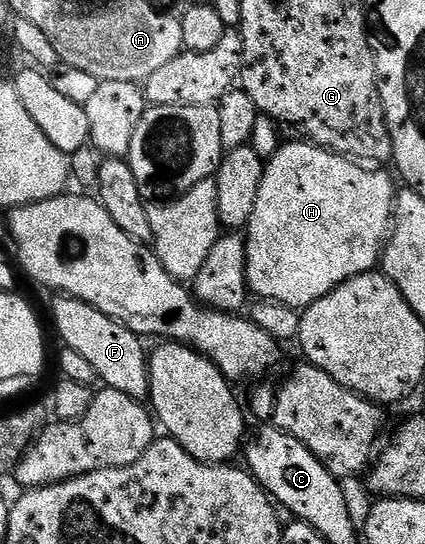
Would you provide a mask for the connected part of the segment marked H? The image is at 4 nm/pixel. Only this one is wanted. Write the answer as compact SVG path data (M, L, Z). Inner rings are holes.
M306 141L284 142L276 155L266 160L261 177L261 189L257 189L257 205L253 205L253 217L245 228L248 288L258 298L277 301L281 305L302 309L313 305L313 301L321 301L321 297L325 297L345 281L363 275L366 271L376 270L380 266L383 249L393 227L393 212L397 198L397 187L391 184L390 177L383 171L386 170L372 169L362 162L347 158L346 155L334 155L332 151L326 151L324 147L316 147L314 143Z

